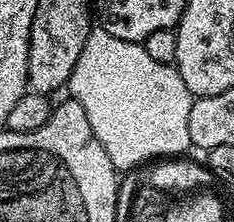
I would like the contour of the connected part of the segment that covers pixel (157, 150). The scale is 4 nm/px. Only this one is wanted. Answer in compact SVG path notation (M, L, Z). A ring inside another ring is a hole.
M93 28L67 90L85 108L85 116L89 116L89 124L116 171L142 167L160 156L183 156L192 149L189 108L193 95L174 65L157 64L140 43L117 40L117 36Z

